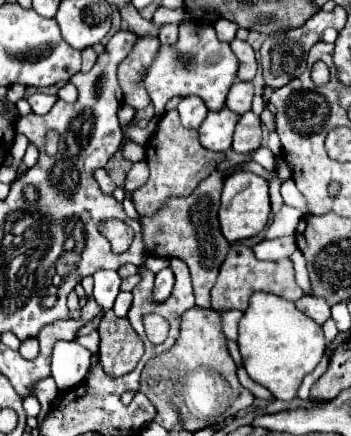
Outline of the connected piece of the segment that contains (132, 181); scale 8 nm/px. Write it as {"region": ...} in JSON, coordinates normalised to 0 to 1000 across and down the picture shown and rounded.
{"region":[[[416,369],[382,374],[382,383],[376,383],[376,388],[365,392],[365,401],[359,401],[353,433],[359,433],[365,443],[376,443],[382,433],[399,433],[399,424],[410,424],[410,420],[422,415],[422,401],[427,401],[427,392],[422,392],[422,374],[416,374]]]}

